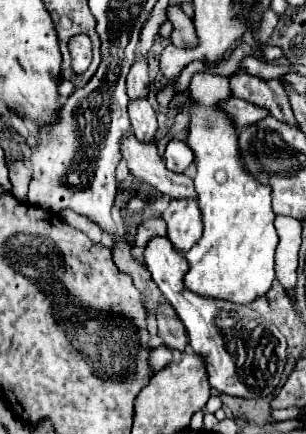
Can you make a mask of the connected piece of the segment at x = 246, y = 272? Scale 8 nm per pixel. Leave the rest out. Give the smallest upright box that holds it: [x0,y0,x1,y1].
[162,73,278,305]

